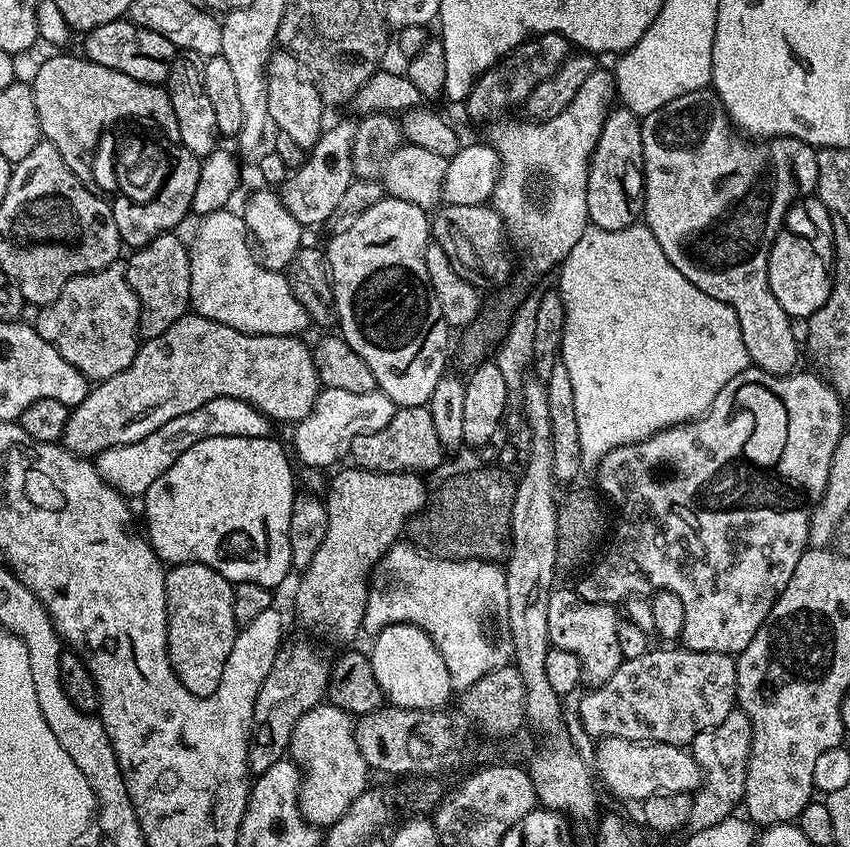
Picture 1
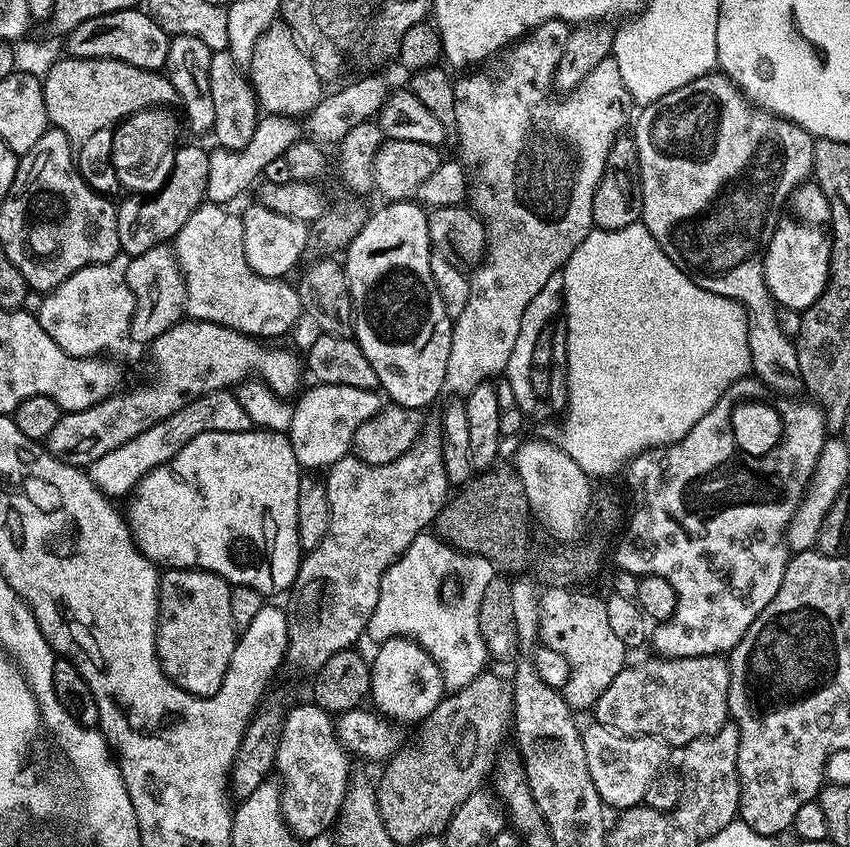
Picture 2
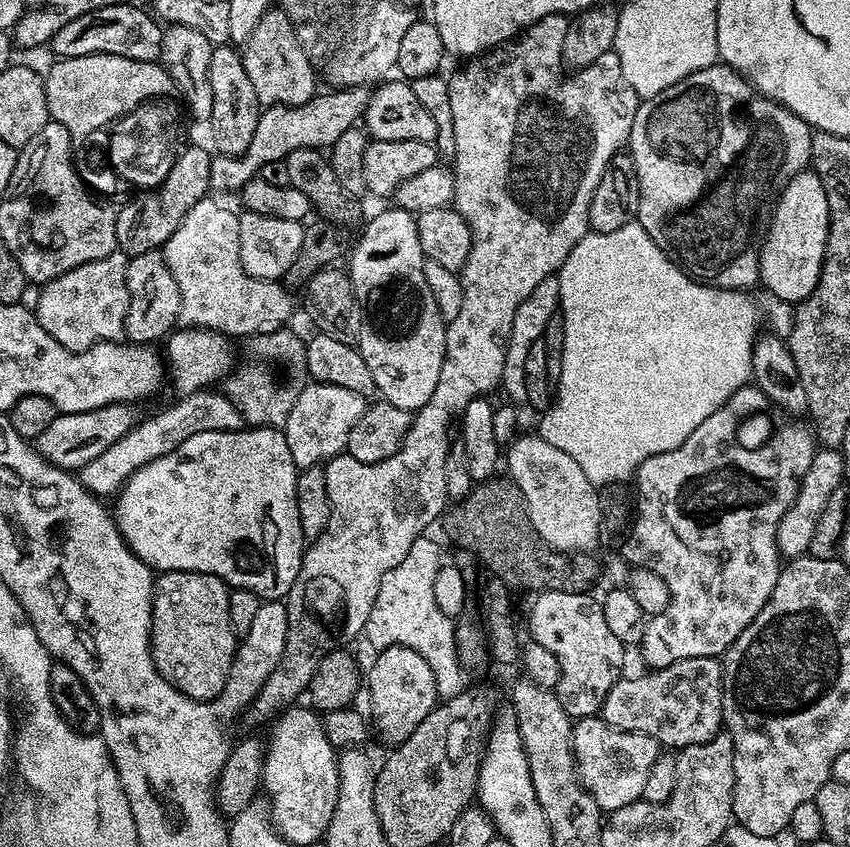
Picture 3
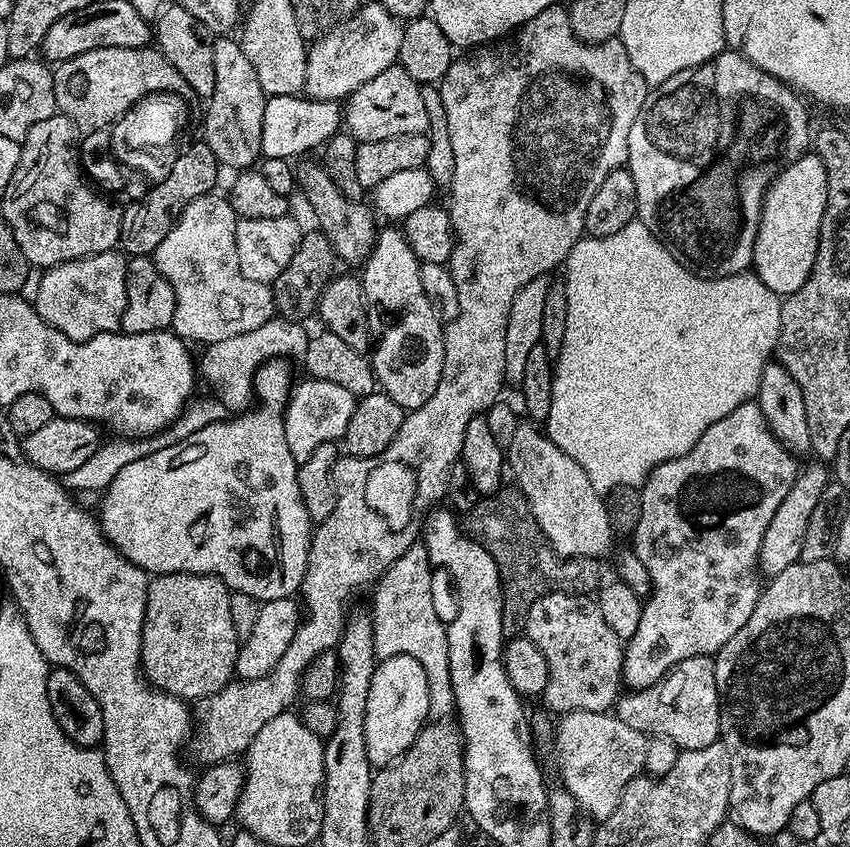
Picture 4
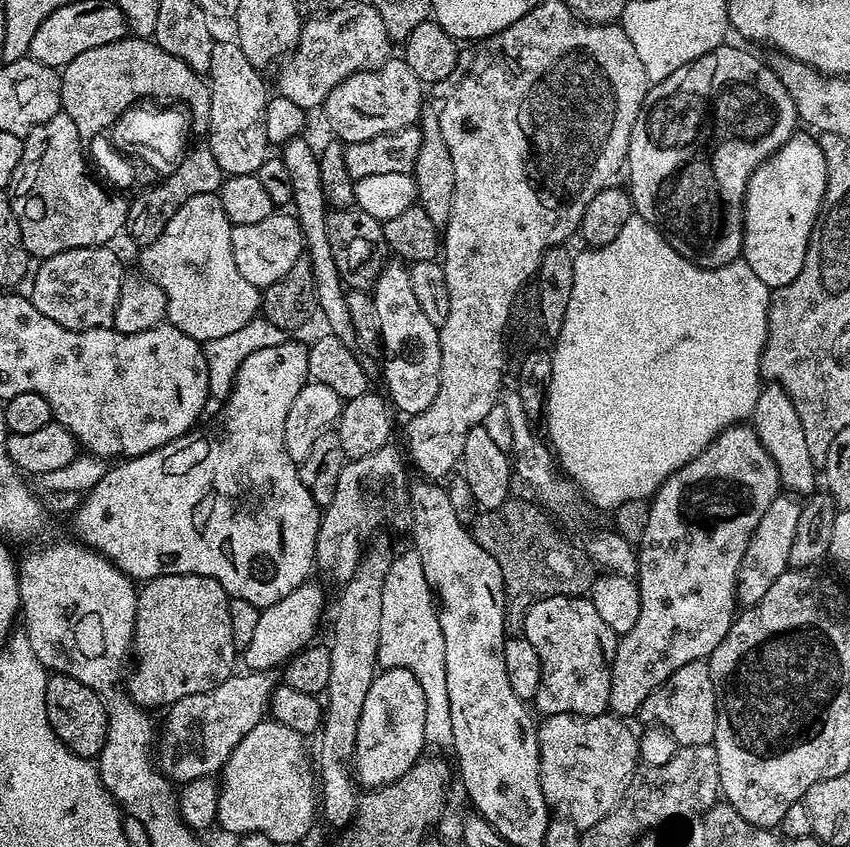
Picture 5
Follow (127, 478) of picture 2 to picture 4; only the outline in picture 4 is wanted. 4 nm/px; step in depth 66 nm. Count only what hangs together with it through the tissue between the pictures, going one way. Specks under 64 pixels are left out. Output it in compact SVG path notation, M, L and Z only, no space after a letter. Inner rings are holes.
M211 394L205 396L197 395L188 401L184 413L175 420L169 428L162 432L157 432L155 436L146 436L143 438L108 438L105 439L98 450L94 450L94 455L88 461L82 462L82 466L78 466L78 470L70 470L62 478L65 488L73 493L79 492L96 492L103 493L105 488L110 486L110 482L114 482L114 478L126 466L130 466L130 462L138 462L138 458L142 458L151 452L162 450L171 444L182 442L186 438L190 438L190 434L198 434L198 430L202 430L202 426L210 426L214 422L222 422L229 419L230 413L227 408L222 406L220 401L216 400Z

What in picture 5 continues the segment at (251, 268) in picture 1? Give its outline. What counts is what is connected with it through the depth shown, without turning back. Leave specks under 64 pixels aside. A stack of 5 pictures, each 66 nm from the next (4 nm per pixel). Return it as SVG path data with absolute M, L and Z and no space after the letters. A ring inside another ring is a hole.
M217 193L198 194L182 205L178 214L174 214L174 218L166 222L166 230L162 230L162 234L158 234L154 242L143 245L141 251L144 253L140 256L139 271L158 282L158 286L162 286L162 294L166 294L167 323L205 341L225 337L226 334L240 330L255 319L262 308L261 289L246 282L246 278L242 278L238 270L238 262L234 262L233 227L234 224Z

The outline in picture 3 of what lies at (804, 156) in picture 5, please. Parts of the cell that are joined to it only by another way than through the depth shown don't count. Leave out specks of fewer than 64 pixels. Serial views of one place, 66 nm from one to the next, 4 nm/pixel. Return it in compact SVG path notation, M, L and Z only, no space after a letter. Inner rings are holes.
M805 170L794 178L790 178L790 182L781 190L780 197L776 199L776 208L772 212L772 221L760 251L760 279L763 287L768 287L775 299L787 300L792 306L805 300L814 290L814 286L818 286L827 241L828 199L826 198L826 190L816 172Z

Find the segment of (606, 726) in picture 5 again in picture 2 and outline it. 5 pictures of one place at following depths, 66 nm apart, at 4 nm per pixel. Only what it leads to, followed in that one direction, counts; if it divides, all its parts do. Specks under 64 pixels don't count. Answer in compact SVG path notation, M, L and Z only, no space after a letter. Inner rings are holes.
M589 724L589 728L583 729L582 735L586 766L590 770L590 778L594 778L598 794L609 809L637 807L644 799L646 786L650 786L650 782L654 782L665 771L664 763L668 760L669 745L656 736L624 736L611 728L603 728L601 724Z

